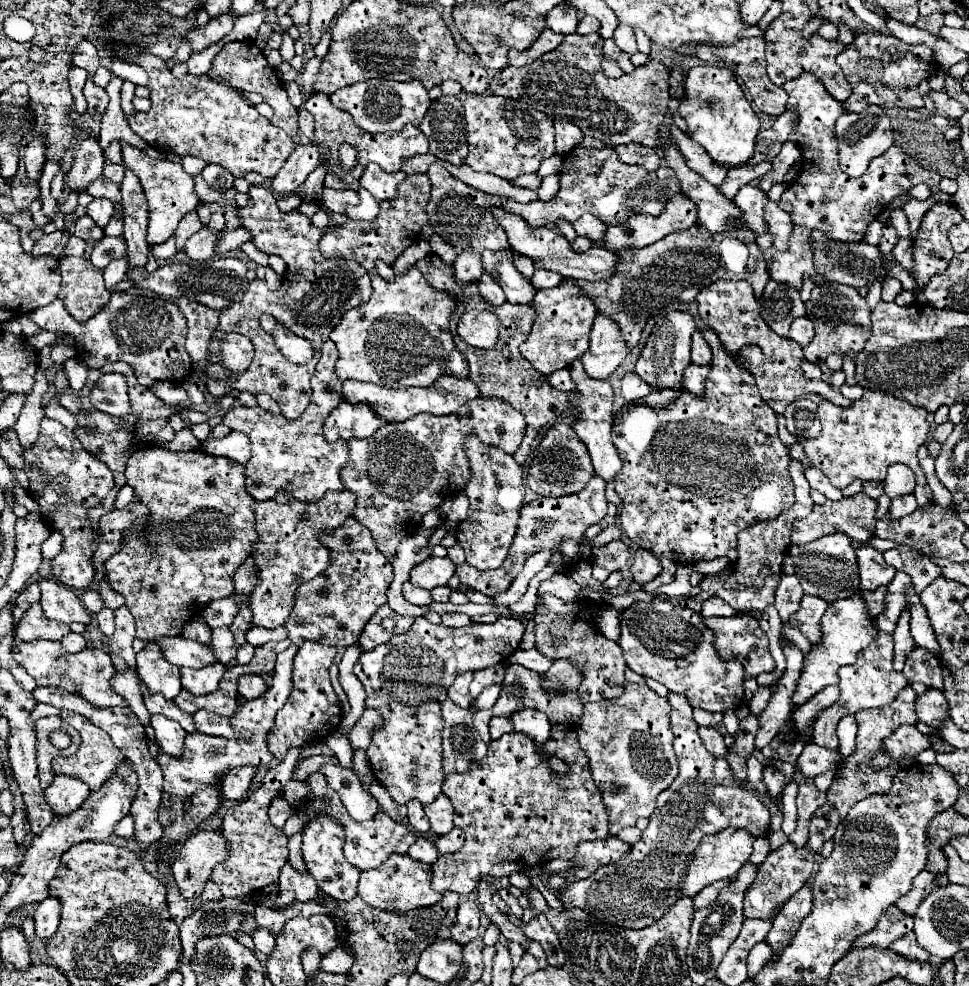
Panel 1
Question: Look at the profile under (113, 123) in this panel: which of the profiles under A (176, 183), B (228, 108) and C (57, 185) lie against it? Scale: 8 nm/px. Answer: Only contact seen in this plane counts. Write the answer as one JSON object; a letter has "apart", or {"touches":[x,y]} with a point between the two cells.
{"A":{"touches":[131,145]},"B":{"touches":[134,132]},"C":"apart"}

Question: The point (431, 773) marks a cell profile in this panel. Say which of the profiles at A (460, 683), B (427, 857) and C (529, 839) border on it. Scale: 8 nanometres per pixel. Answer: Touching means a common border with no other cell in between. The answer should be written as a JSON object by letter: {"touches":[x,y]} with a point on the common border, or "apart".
{"A":{"touches":[454,680]},"B":"apart","C":{"touches":[442,783]}}

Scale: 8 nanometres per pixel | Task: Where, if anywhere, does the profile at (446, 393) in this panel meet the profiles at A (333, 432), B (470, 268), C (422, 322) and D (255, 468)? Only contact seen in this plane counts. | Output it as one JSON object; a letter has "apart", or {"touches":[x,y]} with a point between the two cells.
{"A":{"touches":[369,406]},"B":"apart","C":{"touches":[405,387]},"D":{"touches":[340,391]}}

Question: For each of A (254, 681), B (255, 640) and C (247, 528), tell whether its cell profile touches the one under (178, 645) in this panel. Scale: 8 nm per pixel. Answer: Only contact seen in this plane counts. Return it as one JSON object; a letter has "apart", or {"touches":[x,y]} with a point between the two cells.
{"A":"apart","B":"apart","C":{"touches":[166,635]}}

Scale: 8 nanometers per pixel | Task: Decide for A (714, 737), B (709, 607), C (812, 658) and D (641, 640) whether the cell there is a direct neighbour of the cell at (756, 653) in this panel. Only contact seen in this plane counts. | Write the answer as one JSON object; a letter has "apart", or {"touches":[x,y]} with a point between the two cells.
{"A":"apart","B":{"touches":[721,616]},"C":"apart","D":{"touches":[718,652]}}

